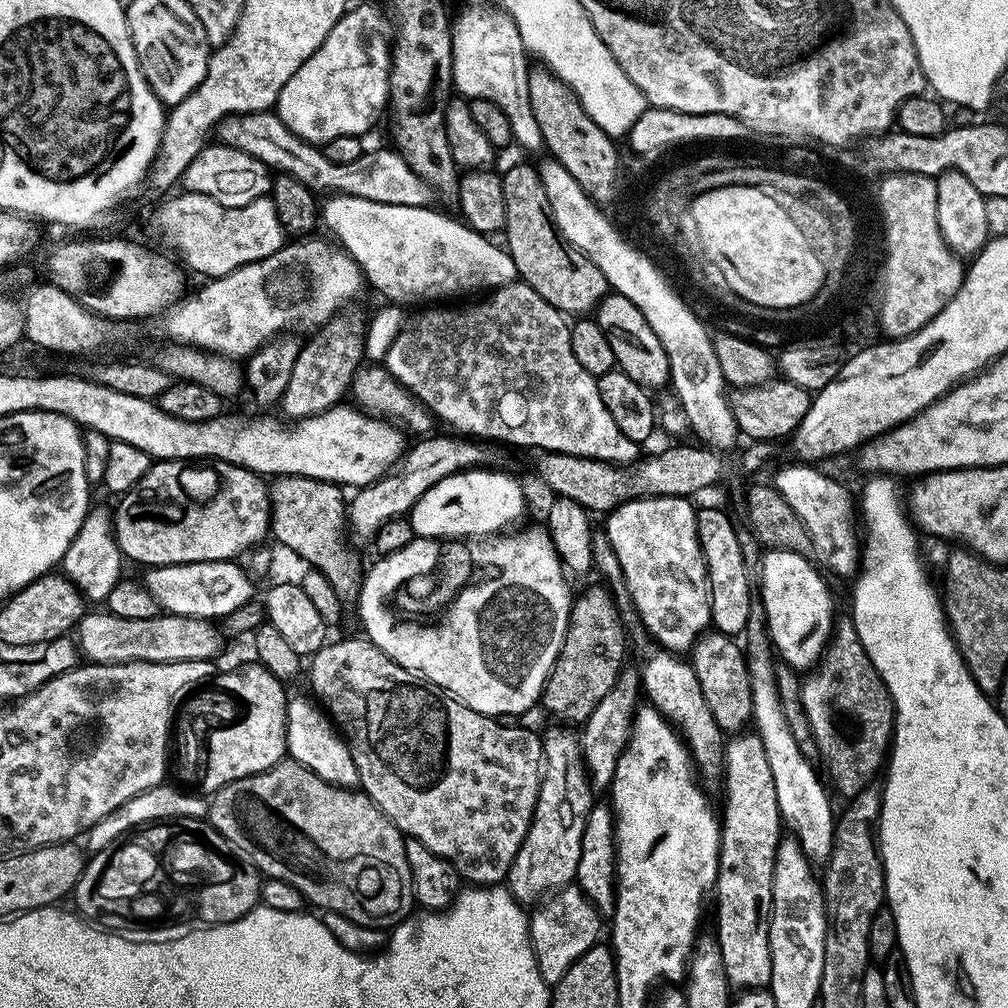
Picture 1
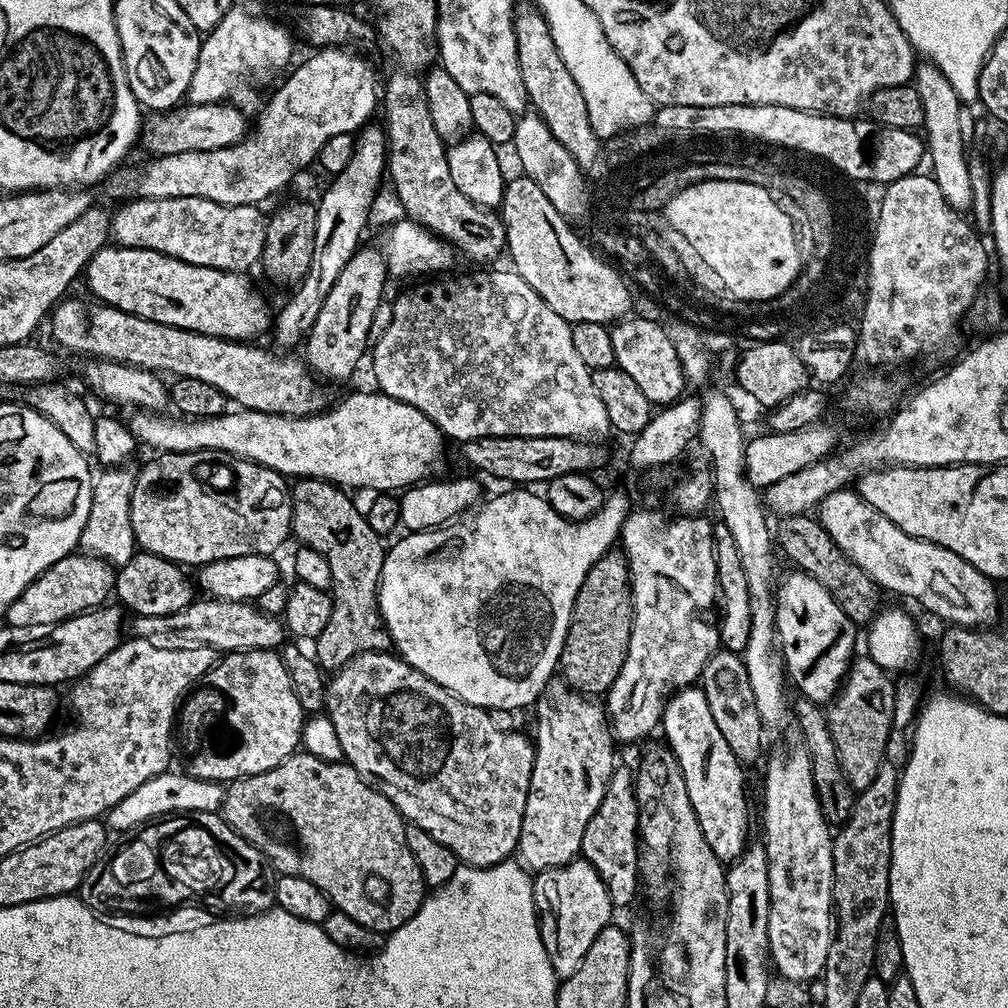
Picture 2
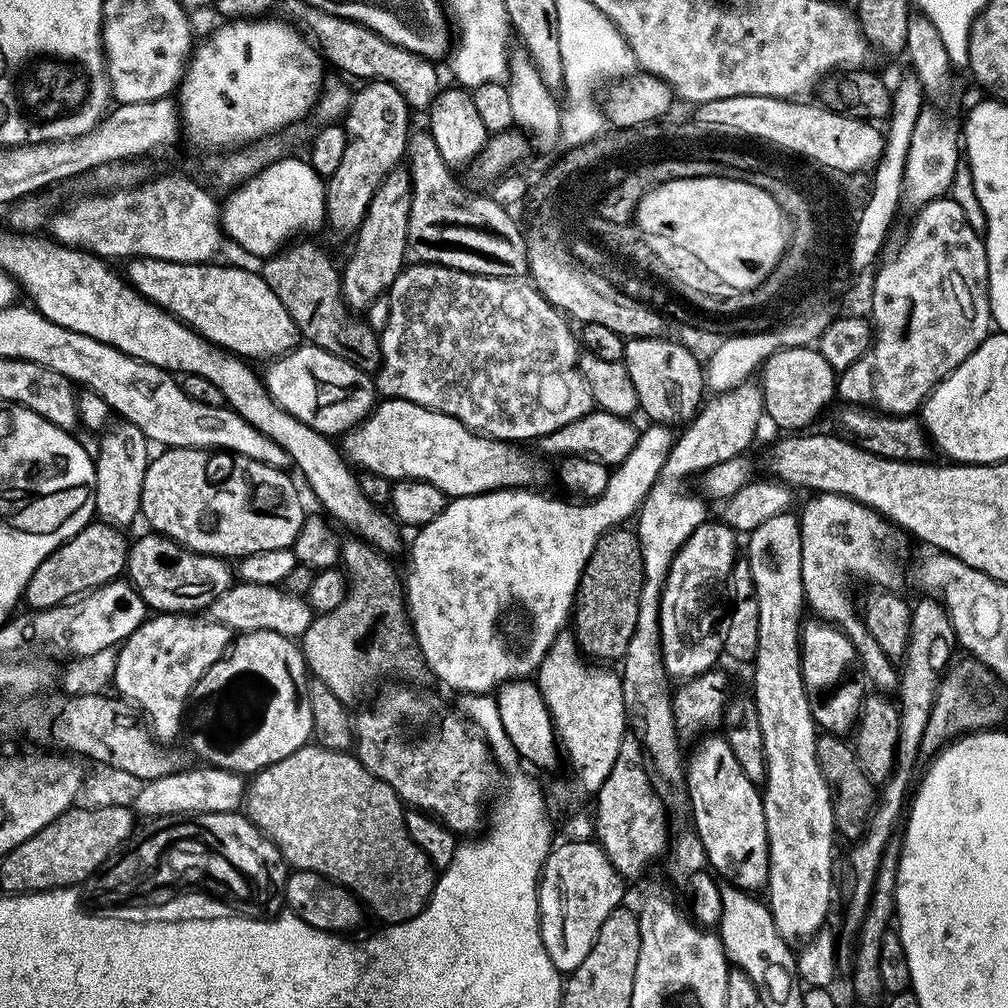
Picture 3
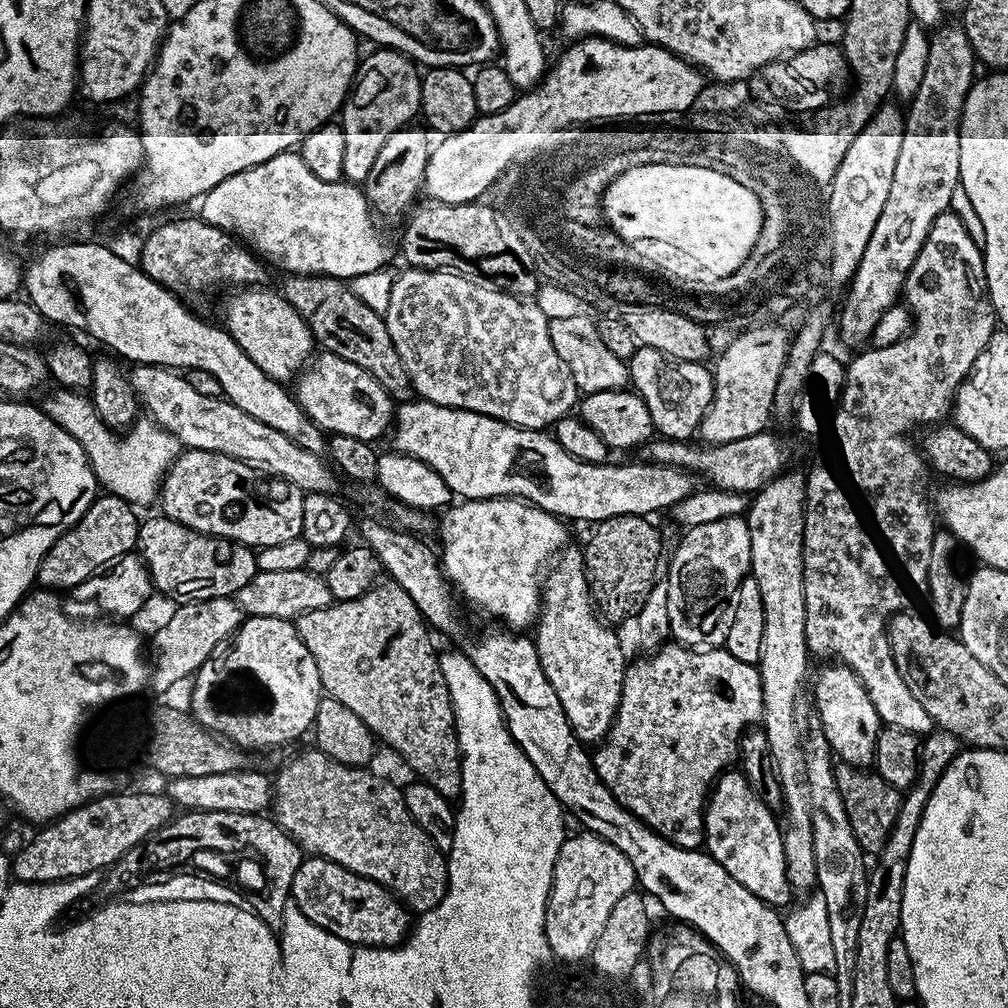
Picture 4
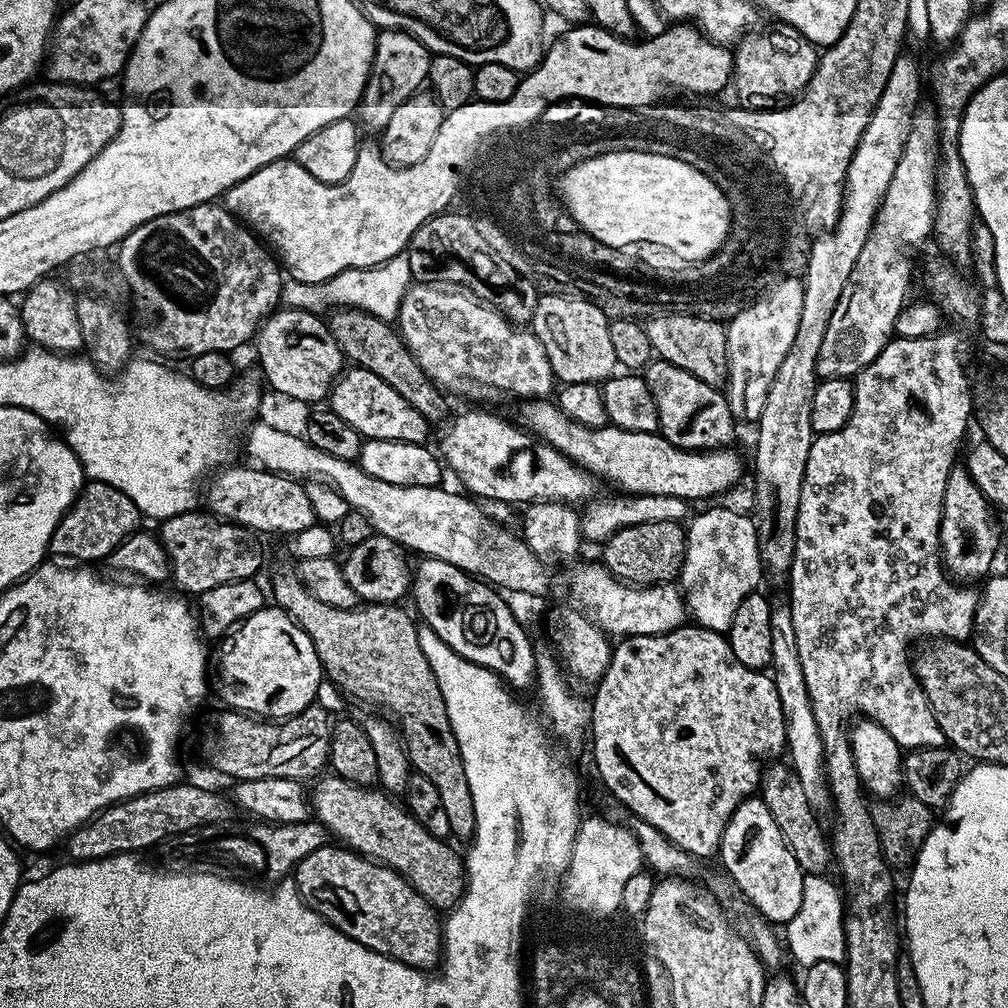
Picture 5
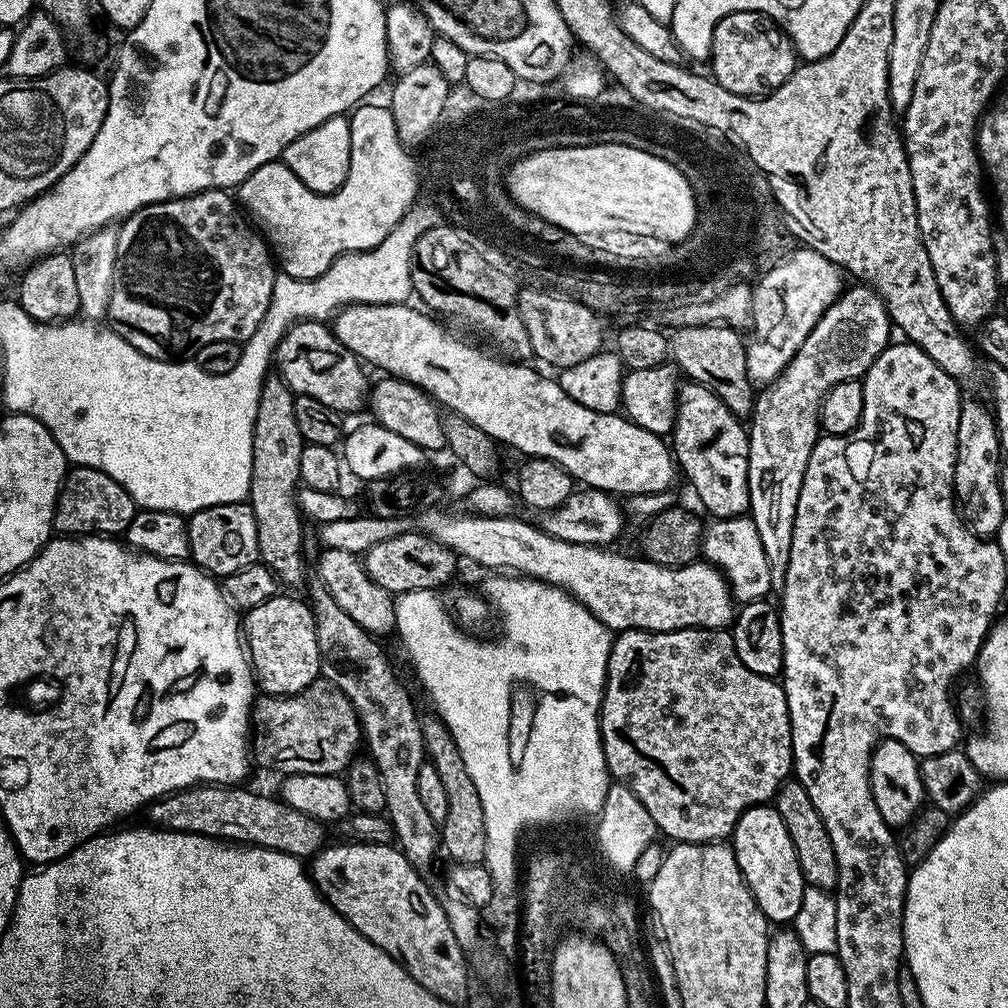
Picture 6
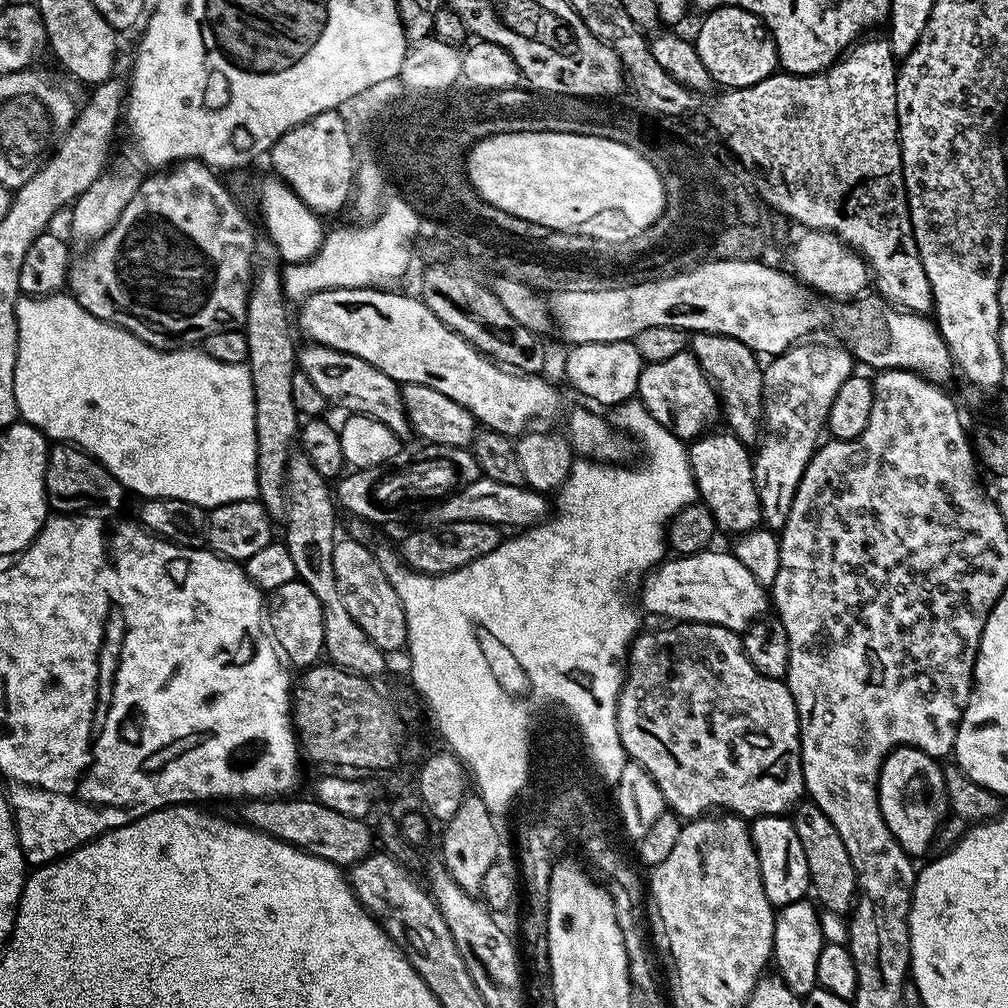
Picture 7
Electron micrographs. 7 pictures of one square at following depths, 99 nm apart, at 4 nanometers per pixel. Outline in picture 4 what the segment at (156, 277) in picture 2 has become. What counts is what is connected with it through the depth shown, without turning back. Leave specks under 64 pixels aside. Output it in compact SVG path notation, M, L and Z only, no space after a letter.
M252 286L236 294L224 308L223 327L227 328L234 342L250 354L250 362L254 362L254 366L261 368L270 379L295 381L314 356L312 331L302 314L290 306L284 295L279 291L271 292L268 286Z

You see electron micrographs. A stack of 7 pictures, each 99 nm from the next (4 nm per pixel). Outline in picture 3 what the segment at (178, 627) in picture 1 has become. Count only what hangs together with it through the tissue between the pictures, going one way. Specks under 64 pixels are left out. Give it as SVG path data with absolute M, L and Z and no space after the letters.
M233 583L206 609L207 615L232 629L233 633L243 634L270 630L274 634L282 634L289 638L303 637L306 629L312 625L314 613L307 599L285 592L283 587L274 584Z

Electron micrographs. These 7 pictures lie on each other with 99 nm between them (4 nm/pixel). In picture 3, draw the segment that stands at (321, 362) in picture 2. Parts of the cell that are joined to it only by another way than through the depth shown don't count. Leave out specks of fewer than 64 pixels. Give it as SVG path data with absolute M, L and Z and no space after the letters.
M397 166L382 178L374 198L364 215L364 221L354 233L356 245L352 248L352 257L348 265L342 268L342 287L344 303L349 309L367 310L374 301L383 297L392 287L394 278L406 267L408 247L408 227L410 226L410 206L412 205L412 174L407 167Z

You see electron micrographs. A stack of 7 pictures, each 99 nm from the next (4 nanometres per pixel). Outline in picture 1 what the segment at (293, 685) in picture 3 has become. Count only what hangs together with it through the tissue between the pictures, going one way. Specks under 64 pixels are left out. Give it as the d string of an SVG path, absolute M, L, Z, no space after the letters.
M259 662L244 664L241 668L232 668L215 677L214 684L225 693L238 709L240 724L208 736L210 755L208 772L204 772L204 794L217 792L222 786L238 778L253 776L285 759L288 743L286 742L286 710L290 699L284 693L285 685L270 670Z

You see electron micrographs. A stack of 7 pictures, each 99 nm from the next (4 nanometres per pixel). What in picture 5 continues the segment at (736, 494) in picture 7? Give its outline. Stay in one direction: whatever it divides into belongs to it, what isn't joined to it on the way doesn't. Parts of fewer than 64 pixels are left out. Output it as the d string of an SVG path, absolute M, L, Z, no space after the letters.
M659 358L653 359L642 375L658 410L659 435L671 444L679 448L707 450L727 448L733 443L738 424L728 405L728 397L720 388L702 382L702 378L694 378L694 374L682 370L682 366L674 366Z

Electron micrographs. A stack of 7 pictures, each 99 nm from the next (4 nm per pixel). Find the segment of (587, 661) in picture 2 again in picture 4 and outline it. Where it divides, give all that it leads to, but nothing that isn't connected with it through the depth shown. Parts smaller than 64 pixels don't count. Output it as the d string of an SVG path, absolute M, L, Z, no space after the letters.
M615 516L599 521L588 540L588 545L583 545L584 554L584 577L588 588L592 591L592 602L596 605L599 615L605 621L624 620L635 617L640 607L646 602L650 590L655 588L658 577L662 572L662 561L664 556L664 540L660 532L651 524L648 516Z

